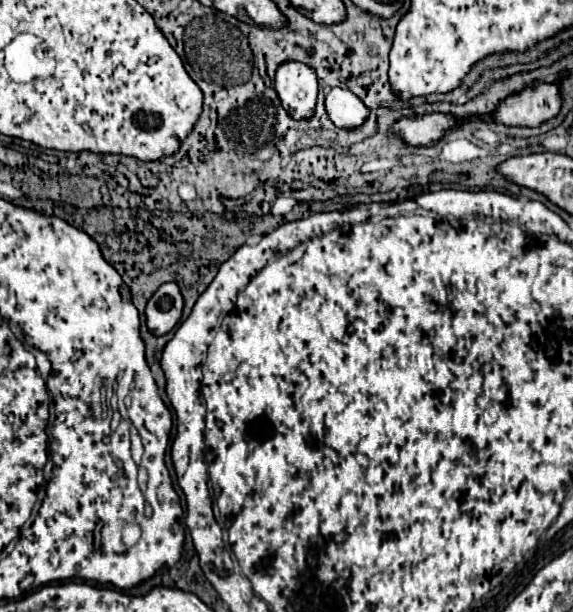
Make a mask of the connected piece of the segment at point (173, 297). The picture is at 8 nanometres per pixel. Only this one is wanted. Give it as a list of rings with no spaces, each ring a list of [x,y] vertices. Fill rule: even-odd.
[[[176,282],[162,284],[146,304],[146,326],[154,336],[170,332],[182,316],[182,294]]]

